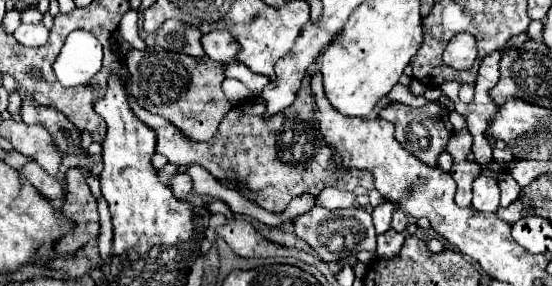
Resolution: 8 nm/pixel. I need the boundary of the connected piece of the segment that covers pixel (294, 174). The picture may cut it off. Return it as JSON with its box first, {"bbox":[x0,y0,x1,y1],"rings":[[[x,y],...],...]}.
{"bbox":[130,75,374,215],"rings":[[[310,75],[304,77],[296,101],[268,121],[260,117],[264,107],[256,97],[252,97],[252,103],[232,107],[228,115],[222,119],[216,135],[208,143],[188,141],[172,123],[168,123],[160,115],[152,115],[144,111],[132,97],[130,97],[130,109],[144,125],[148,125],[156,133],[156,153],[164,155],[168,163],[176,167],[202,165],[218,181],[240,179],[240,183],[246,183],[244,187],[252,191],[252,195],[244,195],[244,197],[254,205],[276,215],[284,213],[292,197],[304,193],[318,197],[318,193],[328,185],[340,187],[342,191],[374,189],[374,179],[370,171],[352,169],[346,175],[332,173],[334,169],[328,165],[332,151],[324,143],[324,137],[320,135],[320,123],[316,123],[314,119],[316,115],[314,115],[314,99],[310,95]]]}

